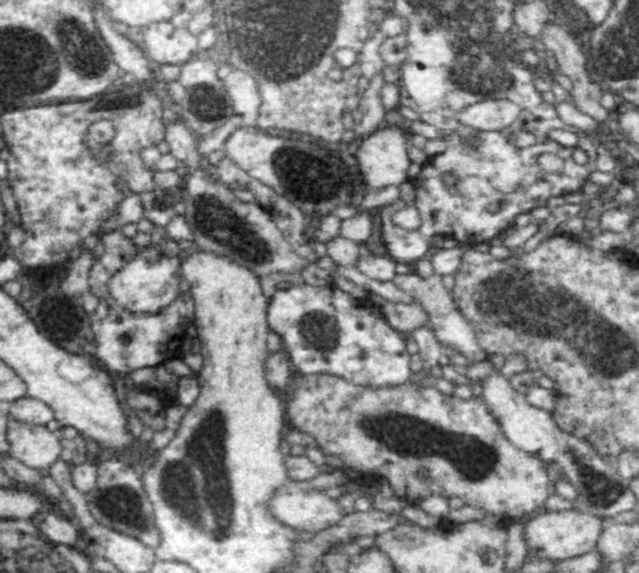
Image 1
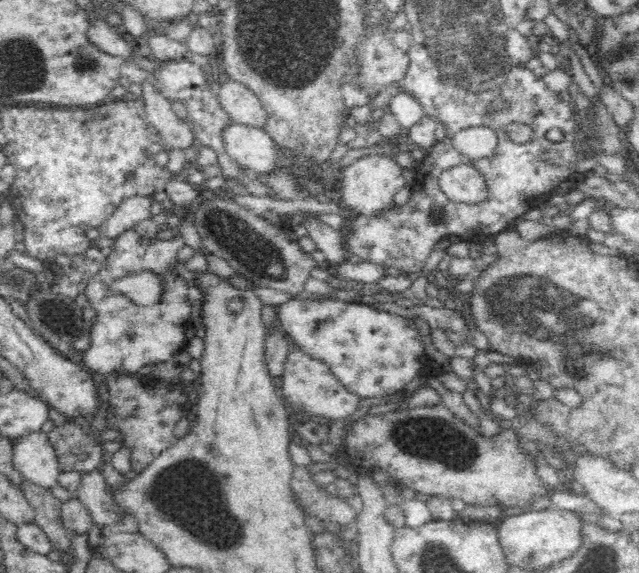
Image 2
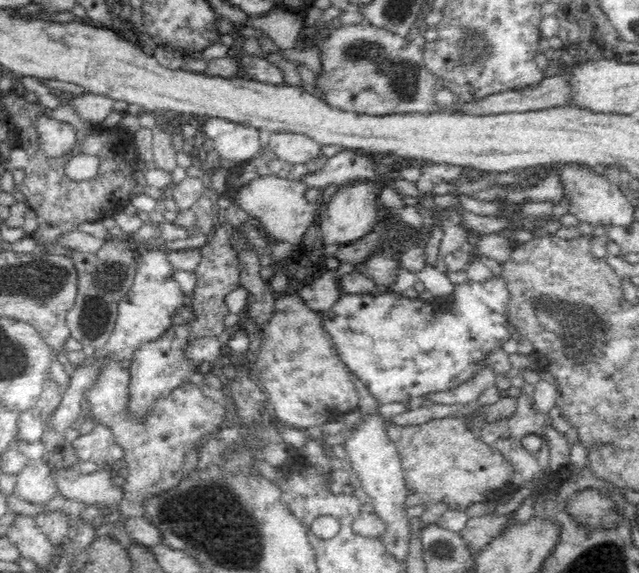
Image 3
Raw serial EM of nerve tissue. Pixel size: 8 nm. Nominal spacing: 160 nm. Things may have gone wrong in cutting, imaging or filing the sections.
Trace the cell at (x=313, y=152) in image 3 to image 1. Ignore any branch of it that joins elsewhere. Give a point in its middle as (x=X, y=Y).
(x=243, y=90)

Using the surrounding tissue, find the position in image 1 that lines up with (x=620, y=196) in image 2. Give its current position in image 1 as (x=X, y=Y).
(x=621, y=196)

